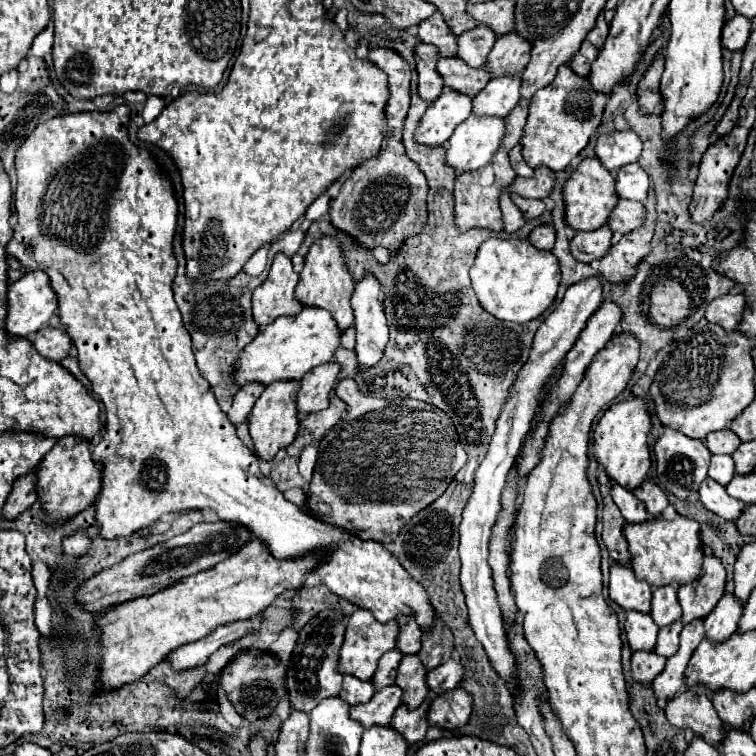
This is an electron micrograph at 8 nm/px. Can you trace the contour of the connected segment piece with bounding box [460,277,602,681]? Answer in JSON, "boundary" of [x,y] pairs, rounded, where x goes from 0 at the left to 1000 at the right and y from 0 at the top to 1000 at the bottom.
{"boundary":[[[783,366],[783,369],[772,369],[767,374],[759,374],[749,385],[743,401],[720,422],[720,427],[709,438],[701,472],[690,483],[690,488],[685,491],[680,509],[677,509],[667,536],[664,536],[664,544],[656,554],[656,573],[648,583],[648,594],[646,594],[640,610],[635,612],[635,618],[630,623],[630,642],[627,642],[627,649],[619,660],[614,679],[611,679],[611,692],[608,692],[611,758],[608,758],[608,769],[611,769],[611,782],[616,787],[622,827],[624,827],[624,835],[630,837],[632,848],[643,858],[646,869],[651,872],[651,880],[656,882],[659,893],[667,896],[669,901],[677,901],[680,869],[672,858],[667,819],[664,819],[664,808],[661,808],[659,795],[656,795],[651,750],[646,745],[646,718],[648,718],[651,697],[653,697],[659,679],[661,679],[664,647],[667,647],[672,626],[683,610],[683,602],[690,591],[690,583],[704,565],[704,554],[706,554],[709,541],[714,536],[717,515],[733,499],[735,488],[743,483],[749,467],[757,462],[765,443],[775,433],[775,425],[786,417],[786,411],[794,406],[794,401],[796,401],[796,380],[794,380],[791,369]]]}

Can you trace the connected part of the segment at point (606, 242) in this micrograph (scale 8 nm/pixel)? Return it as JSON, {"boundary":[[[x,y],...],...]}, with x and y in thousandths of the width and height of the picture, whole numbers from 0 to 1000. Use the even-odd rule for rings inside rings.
{"boundary":[[[804,298],[788,303],[783,308],[765,306],[754,319],[757,337],[770,348],[783,348],[786,343],[802,340],[807,327],[810,327],[810,306],[804,303]]]}

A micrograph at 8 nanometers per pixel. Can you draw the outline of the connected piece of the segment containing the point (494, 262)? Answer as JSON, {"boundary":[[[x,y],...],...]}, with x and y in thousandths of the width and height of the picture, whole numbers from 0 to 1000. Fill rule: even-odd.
{"boundary":[[[714,295],[704,303],[698,316],[646,316],[632,329],[630,345],[622,356],[624,380],[635,403],[656,422],[698,427],[714,419],[735,396],[741,377],[741,351],[730,332],[720,332],[733,327],[735,306],[730,298]]]}

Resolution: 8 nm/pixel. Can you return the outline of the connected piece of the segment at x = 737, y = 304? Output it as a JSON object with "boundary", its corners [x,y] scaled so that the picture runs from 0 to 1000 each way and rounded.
{"boundary":[[[981,388],[955,390],[955,393],[947,393],[934,406],[934,422],[939,427],[958,433],[960,438],[971,438],[981,425],[981,417],[987,411],[984,406],[987,406],[987,393]]]}

